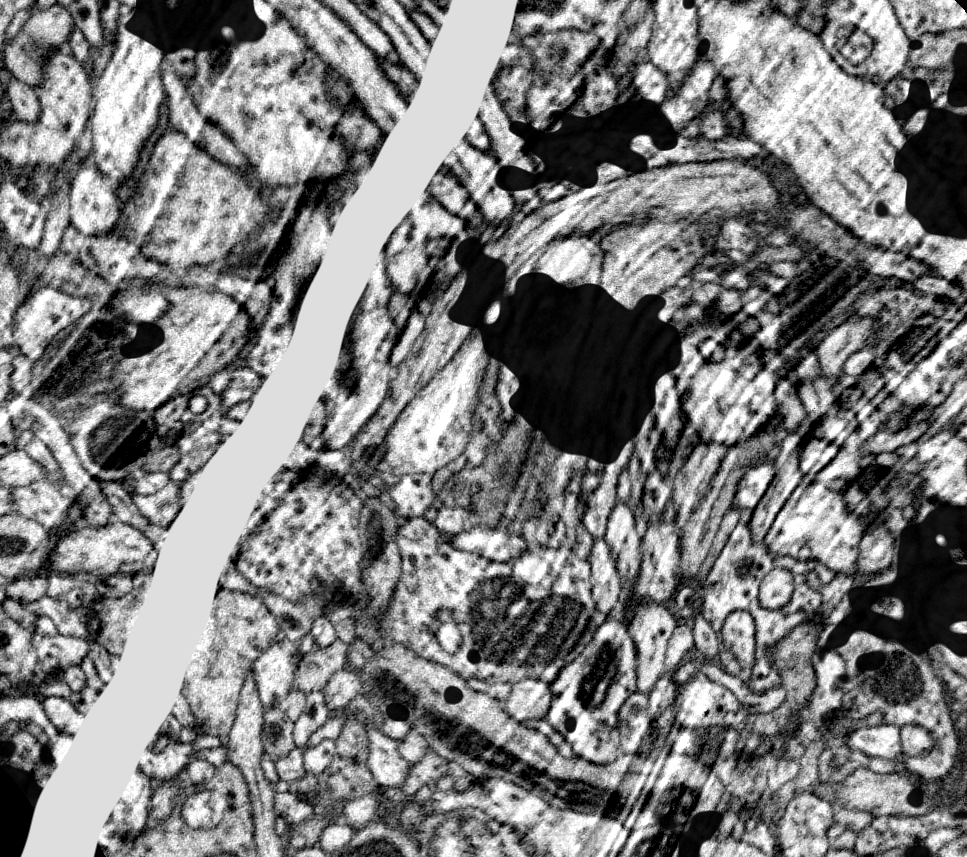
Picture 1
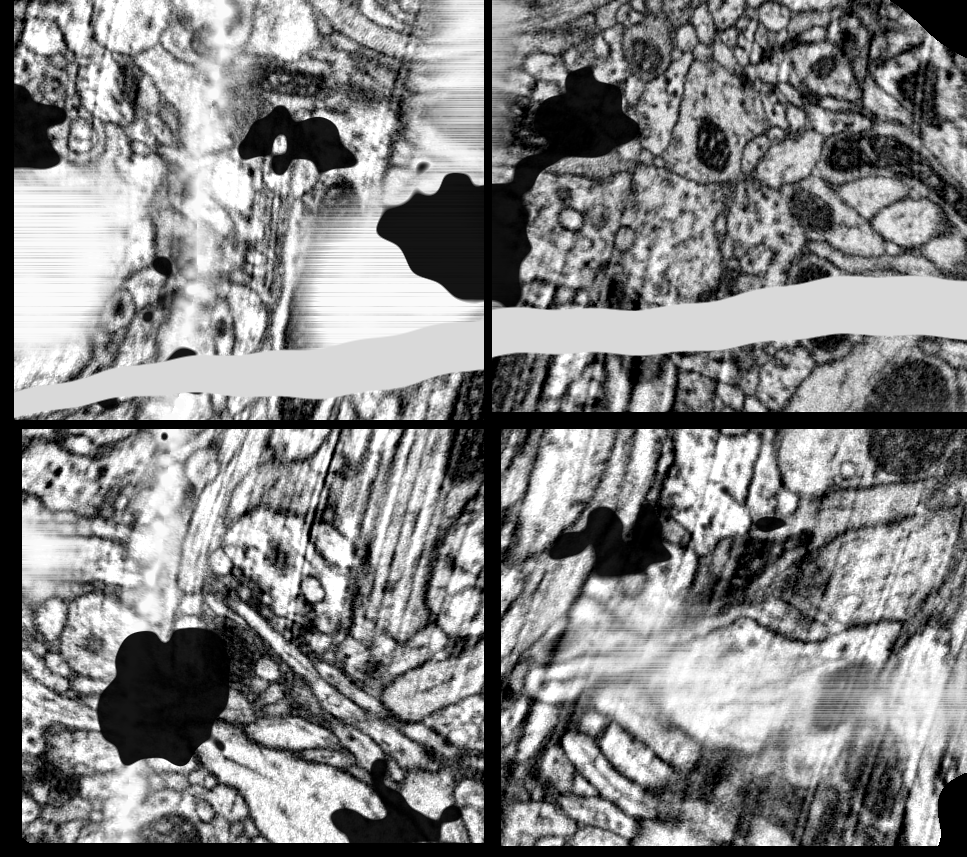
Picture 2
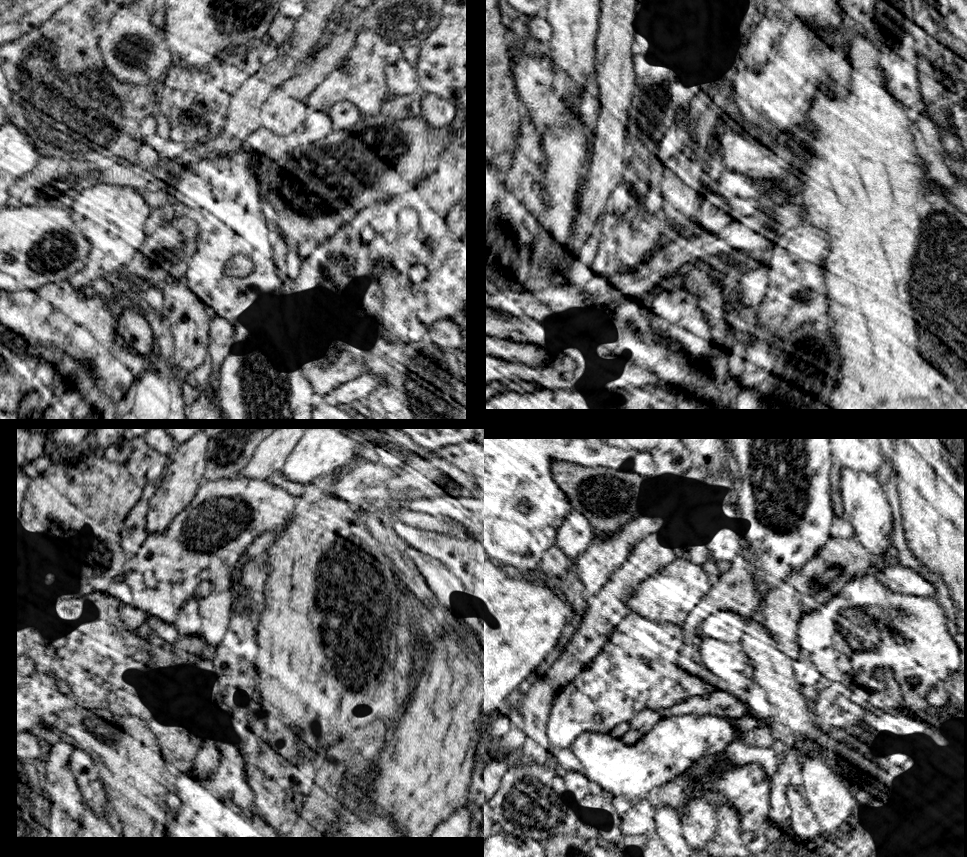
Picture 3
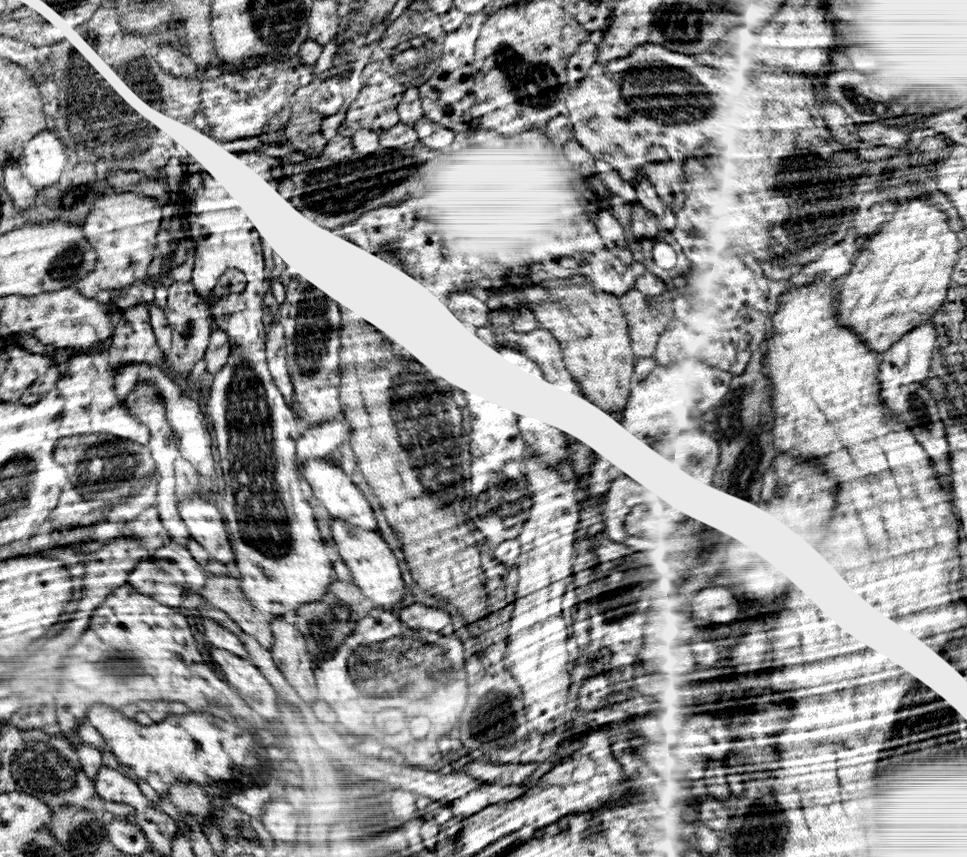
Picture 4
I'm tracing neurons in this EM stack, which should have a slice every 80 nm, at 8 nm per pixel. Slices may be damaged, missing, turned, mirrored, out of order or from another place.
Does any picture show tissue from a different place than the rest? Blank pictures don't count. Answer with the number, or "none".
none

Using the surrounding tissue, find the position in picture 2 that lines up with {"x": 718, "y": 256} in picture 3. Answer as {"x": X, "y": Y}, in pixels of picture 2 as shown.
{"x": 528, "y": 797}

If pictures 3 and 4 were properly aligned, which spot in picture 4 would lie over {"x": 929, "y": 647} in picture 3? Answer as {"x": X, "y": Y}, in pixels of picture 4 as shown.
{"x": 435, "y": 686}

